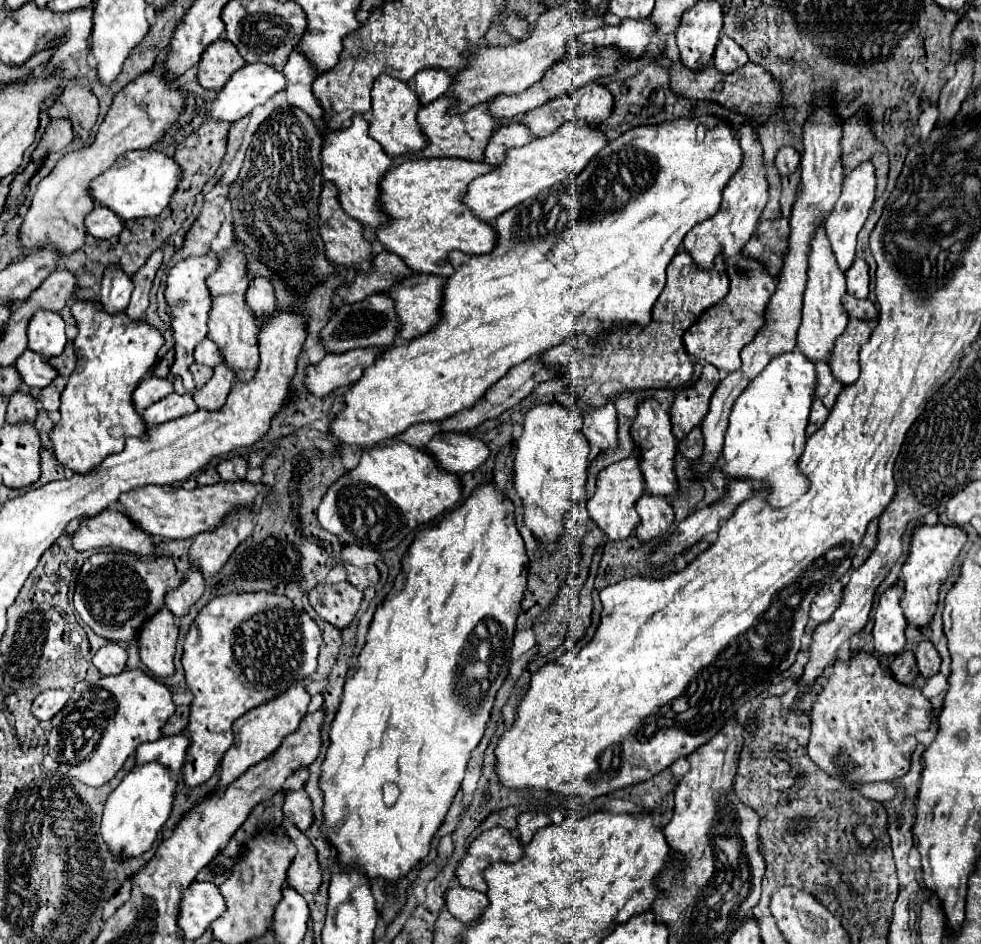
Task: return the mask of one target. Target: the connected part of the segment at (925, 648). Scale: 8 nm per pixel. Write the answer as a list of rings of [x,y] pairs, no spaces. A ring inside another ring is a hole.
[[[924,641],[916,647],[916,659],[918,659],[918,669],[922,677],[934,677],[940,671],[940,655],[936,651],[936,647],[930,641]]]

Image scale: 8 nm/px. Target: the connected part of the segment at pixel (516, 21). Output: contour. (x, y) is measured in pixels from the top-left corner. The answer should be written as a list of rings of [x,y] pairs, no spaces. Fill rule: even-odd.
[[[512,14],[505,19],[504,22],[505,31],[513,40],[520,40],[522,37],[526,37],[528,35],[528,23],[526,21],[522,21],[517,14]]]

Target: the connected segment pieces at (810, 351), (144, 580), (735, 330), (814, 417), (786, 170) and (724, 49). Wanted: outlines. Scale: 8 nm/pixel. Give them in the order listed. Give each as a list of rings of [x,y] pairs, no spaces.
[[[824,223],[818,225],[818,231],[814,231],[810,253],[808,253],[808,283],[804,293],[804,309],[802,309],[802,325],[798,329],[798,349],[802,355],[806,355],[810,361],[828,361],[834,349],[834,341],[838,335],[844,333],[848,323],[848,313],[842,307],[842,297],[846,295],[846,275],[840,271],[826,231]]]
[[[124,551],[96,553],[84,561],[78,573],[74,607],[96,635],[116,643],[130,643],[146,617],[152,617],[164,605],[164,593],[178,587],[178,583],[180,575],[170,555],[142,561]]]
[[[740,257],[738,263],[730,265],[726,271],[730,277],[728,295],[698,317],[698,321],[684,333],[682,341],[688,355],[712,363],[718,371],[732,373],[740,367],[742,347],[748,345],[764,325],[764,311],[776,291],[776,283],[764,271],[764,267],[750,257]]]
[[[814,399],[812,411],[810,411],[810,423],[808,423],[808,427],[806,427],[806,435],[808,435],[808,437],[810,437],[812,433],[816,433],[816,431],[824,425],[828,413],[830,413],[830,411],[824,407],[824,403],[820,403],[820,399]]]
[[[780,147],[776,153],[776,167],[780,175],[792,175],[800,165],[800,153],[792,147]]]
[[[722,35],[718,45],[716,45],[712,63],[714,63],[714,67],[720,73],[730,73],[730,71],[736,71],[742,65],[746,65],[748,63],[748,55],[746,55],[746,51],[740,45],[734,43],[734,39],[728,39],[726,35]]]

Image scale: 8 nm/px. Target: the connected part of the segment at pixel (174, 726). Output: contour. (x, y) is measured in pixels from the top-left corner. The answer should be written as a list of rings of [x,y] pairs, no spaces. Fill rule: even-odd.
[[[176,707],[176,713],[168,719],[168,723],[162,727],[162,735],[180,735],[186,725],[188,725],[188,715],[190,715],[190,707]]]

